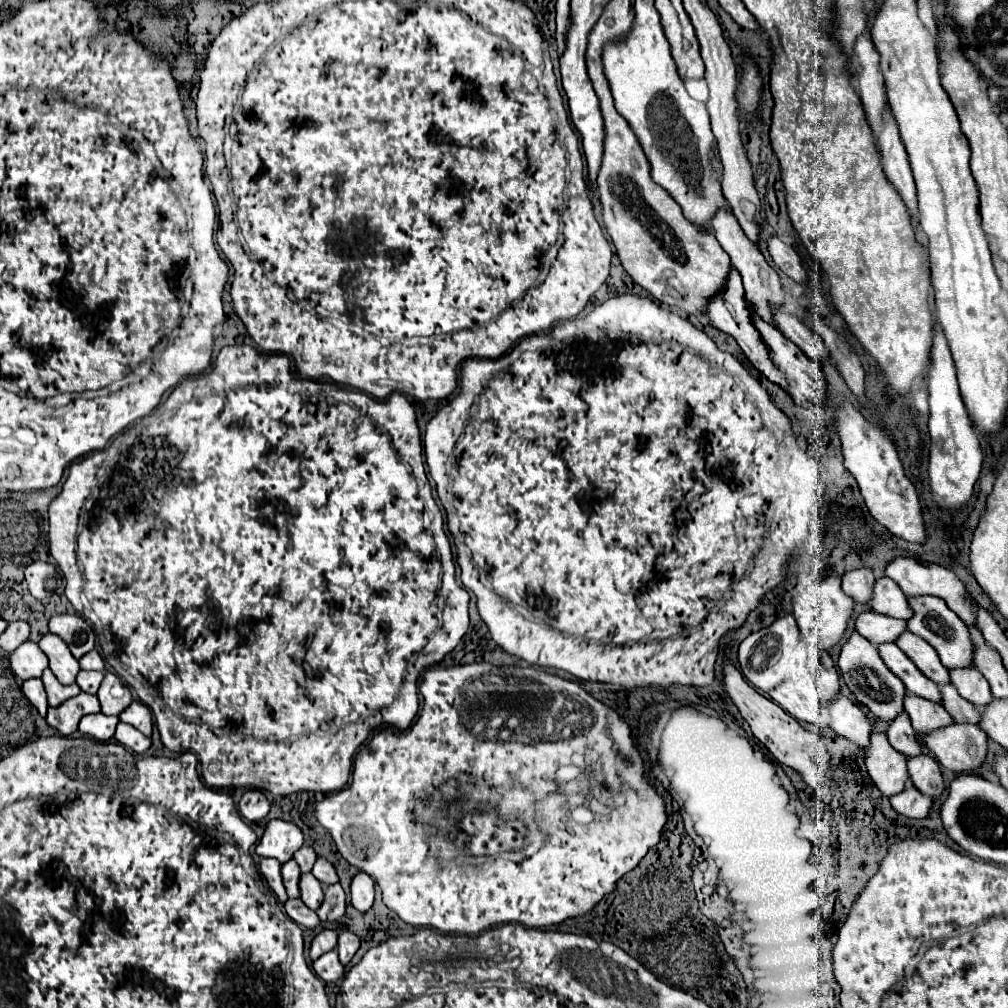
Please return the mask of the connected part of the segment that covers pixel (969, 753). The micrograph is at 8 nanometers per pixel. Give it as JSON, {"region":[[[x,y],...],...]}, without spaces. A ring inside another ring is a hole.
{"region":[[[951,724],[943,730],[937,730],[935,734],[923,736],[927,748],[935,754],[935,758],[939,760],[939,764],[955,774],[963,774],[963,772],[975,772],[977,768],[981,768],[985,764],[987,758],[987,734],[983,730],[979,730],[979,726],[973,724]]]}

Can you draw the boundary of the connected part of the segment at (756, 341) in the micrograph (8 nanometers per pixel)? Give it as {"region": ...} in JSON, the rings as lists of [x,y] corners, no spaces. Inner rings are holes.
{"region":[[[731,268],[731,278],[727,280],[727,294],[723,294],[723,298],[715,298],[715,302],[711,302],[711,306],[707,306],[707,320],[709,320],[709,324],[713,324],[715,328],[719,328],[719,330],[723,330],[725,334],[733,336],[733,338],[737,340],[737,344],[741,346],[741,350],[745,352],[745,356],[749,358],[749,362],[751,362],[767,380],[771,380],[773,384],[777,384],[777,386],[781,386],[785,392],[789,392],[789,384],[787,384],[785,374],[771,362],[769,348],[767,348],[767,344],[763,342],[759,330],[757,330],[755,324],[753,324],[751,310],[749,310],[747,300],[745,300],[743,284],[741,284],[739,272],[737,272],[735,268]]]}

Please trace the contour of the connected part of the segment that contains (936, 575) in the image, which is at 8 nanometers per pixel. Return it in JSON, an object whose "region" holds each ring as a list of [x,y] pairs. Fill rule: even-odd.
{"region":[[[897,558],[895,562],[891,562],[891,566],[887,566],[885,576],[895,580],[899,584],[899,588],[905,592],[905,596],[937,596],[937,598],[943,598],[947,602],[947,606],[967,626],[977,626],[977,604],[971,600],[963,582],[951,570],[947,570],[943,566],[929,564],[929,562],[919,562],[915,558]]]}

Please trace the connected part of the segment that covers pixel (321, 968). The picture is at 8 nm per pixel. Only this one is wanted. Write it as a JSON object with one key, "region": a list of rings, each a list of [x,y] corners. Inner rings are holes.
{"region":[[[331,950],[331,952],[323,954],[321,958],[317,958],[313,962],[313,970],[323,982],[335,982],[335,980],[343,978],[343,972],[345,972],[343,964],[337,958],[337,950]]]}

